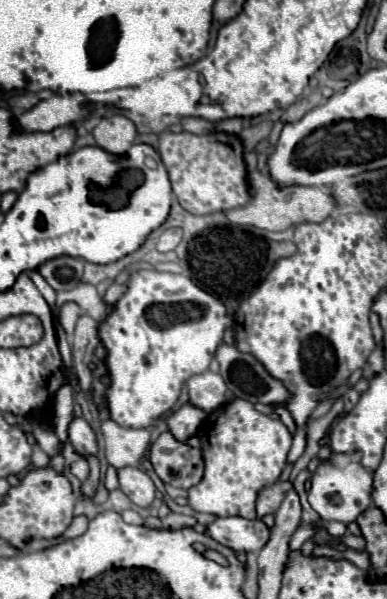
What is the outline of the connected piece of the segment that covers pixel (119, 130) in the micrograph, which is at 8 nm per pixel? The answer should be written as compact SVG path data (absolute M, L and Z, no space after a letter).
M114 115L114 117L104 117L96 125L92 135L96 137L98 147L102 147L104 151L112 155L124 155L134 145L136 127L126 115Z

